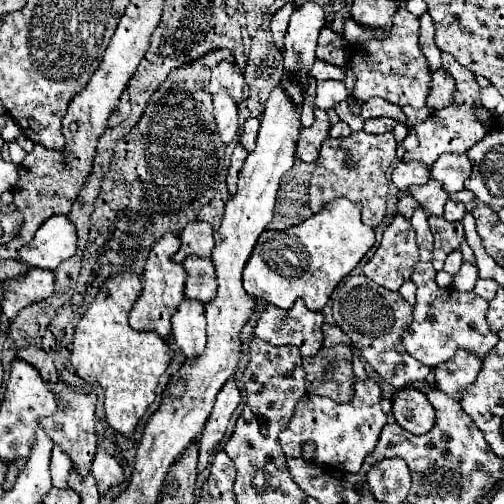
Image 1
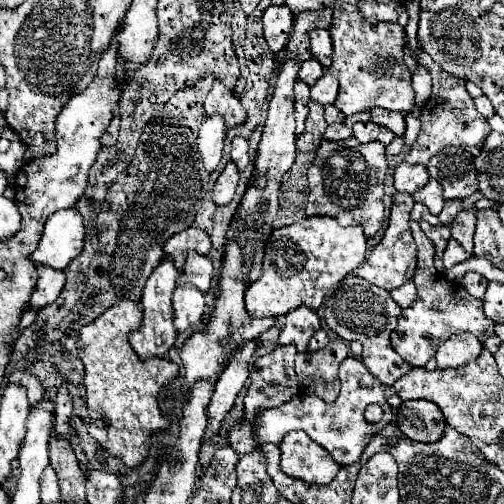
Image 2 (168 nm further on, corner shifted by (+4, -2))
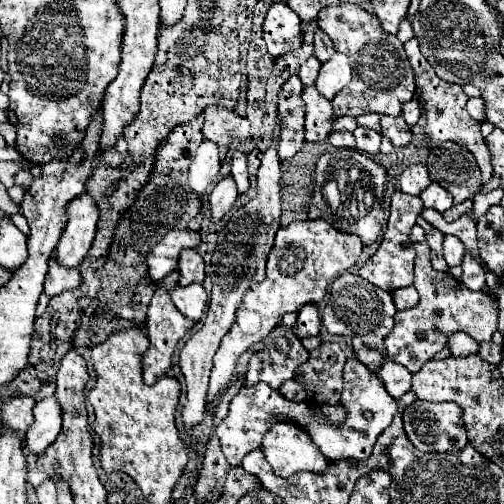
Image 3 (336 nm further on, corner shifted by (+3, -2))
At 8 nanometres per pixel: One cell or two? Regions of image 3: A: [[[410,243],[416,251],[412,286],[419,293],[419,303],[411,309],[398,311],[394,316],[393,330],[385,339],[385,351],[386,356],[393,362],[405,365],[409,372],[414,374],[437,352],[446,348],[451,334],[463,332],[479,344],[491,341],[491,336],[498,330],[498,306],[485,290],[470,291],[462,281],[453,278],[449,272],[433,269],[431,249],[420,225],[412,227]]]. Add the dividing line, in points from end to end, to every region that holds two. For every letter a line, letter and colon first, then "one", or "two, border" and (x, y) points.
A: one

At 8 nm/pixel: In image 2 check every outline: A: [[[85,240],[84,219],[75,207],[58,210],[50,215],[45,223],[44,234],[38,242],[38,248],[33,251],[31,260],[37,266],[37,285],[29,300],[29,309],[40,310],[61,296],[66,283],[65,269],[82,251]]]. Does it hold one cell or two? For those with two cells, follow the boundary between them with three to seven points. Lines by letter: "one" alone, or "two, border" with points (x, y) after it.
A: two, border (36, 265), (44, 264), (64, 270)

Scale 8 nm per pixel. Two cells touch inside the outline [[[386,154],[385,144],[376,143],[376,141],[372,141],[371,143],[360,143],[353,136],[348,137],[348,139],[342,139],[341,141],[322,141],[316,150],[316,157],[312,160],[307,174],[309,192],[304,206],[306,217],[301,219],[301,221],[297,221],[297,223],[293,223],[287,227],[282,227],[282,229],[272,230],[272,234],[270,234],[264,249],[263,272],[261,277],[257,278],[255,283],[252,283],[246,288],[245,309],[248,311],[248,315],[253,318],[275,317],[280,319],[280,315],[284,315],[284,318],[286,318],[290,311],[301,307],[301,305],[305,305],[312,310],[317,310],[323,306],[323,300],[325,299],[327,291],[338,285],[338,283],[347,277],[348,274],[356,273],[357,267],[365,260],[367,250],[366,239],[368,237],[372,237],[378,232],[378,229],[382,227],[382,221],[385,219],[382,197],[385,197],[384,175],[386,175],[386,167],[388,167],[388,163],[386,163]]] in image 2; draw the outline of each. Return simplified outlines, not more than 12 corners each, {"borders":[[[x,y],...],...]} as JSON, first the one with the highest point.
{"borders":[[[323,140],[307,217],[372,237],[384,221],[385,144]],[[360,225],[272,230],[247,286],[253,318],[317,310],[365,260]]]}

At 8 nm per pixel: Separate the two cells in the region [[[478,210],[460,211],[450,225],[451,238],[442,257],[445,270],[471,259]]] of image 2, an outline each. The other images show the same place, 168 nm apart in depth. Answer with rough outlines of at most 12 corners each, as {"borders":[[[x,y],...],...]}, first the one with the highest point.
{"borders":[[[476,207],[460,211],[450,225],[468,254],[473,254]],[[449,238],[443,253],[445,270],[471,259],[456,238]]]}

